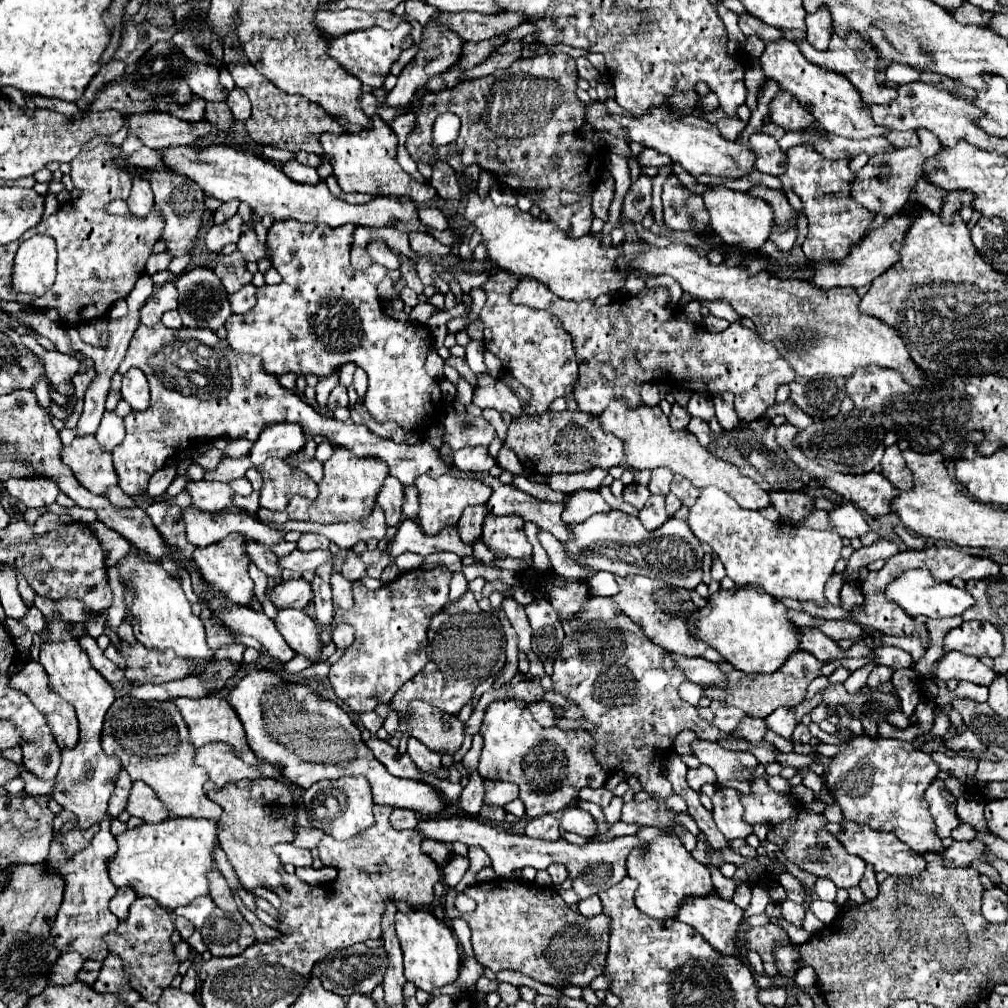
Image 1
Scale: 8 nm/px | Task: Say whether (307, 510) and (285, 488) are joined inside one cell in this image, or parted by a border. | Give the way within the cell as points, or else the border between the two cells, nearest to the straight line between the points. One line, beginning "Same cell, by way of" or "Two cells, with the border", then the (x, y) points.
Two cells, with the border (261, 506), (266, 505), (270, 511), (284, 511), (289, 505), (290, 499), (297, 494), (314, 500), (318, 496), (317, 484)

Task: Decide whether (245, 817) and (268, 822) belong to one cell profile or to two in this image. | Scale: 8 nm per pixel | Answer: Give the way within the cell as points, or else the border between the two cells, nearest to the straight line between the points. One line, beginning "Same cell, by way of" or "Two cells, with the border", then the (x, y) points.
Same cell, by way of (256, 819)

